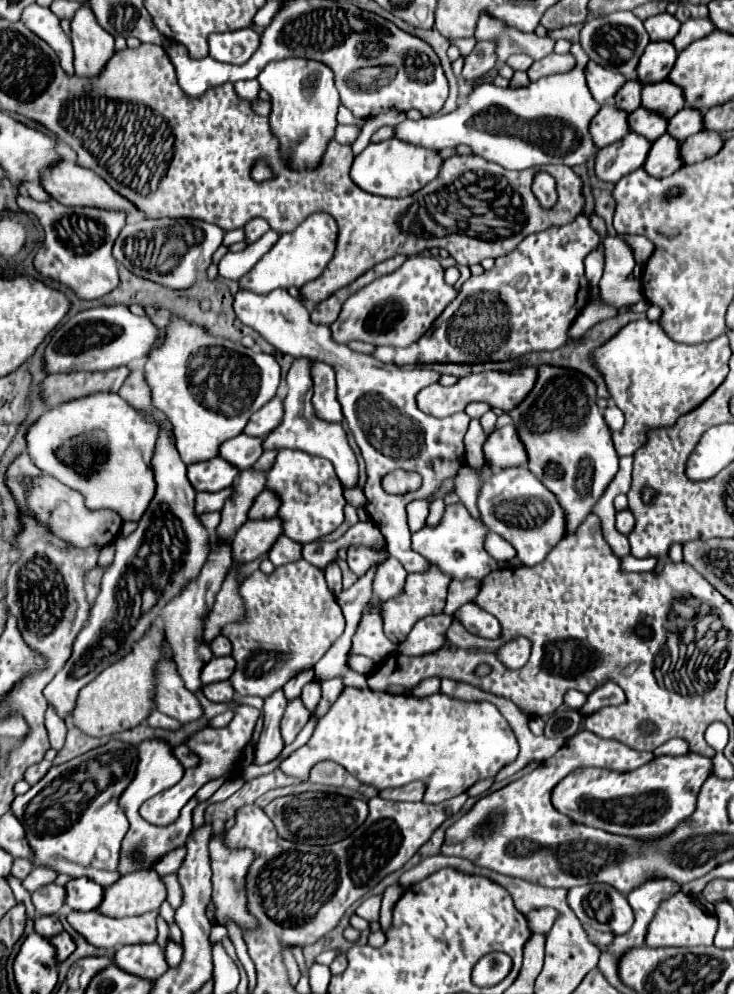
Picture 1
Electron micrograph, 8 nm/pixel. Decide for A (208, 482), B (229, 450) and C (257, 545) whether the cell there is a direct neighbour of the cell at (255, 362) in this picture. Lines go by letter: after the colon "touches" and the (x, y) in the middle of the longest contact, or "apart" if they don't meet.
A: touches (203, 460)
B: touches (225, 440)
C: apart

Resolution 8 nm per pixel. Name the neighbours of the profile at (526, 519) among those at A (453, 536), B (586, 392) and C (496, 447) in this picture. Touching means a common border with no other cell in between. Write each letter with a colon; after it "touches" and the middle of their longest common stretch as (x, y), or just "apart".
A: touches (485, 523)
B: touches (551, 493)
C: touches (509, 466)

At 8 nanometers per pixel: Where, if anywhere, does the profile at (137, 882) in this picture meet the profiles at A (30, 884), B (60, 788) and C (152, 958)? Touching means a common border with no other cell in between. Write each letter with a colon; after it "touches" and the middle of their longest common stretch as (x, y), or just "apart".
A: apart
B: touches (112, 883)
C: apart

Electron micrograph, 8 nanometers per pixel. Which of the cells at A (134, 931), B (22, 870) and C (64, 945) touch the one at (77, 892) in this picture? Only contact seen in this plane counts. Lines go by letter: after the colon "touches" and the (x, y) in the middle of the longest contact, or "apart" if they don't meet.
A: touches (81, 910)
B: apart
C: apart

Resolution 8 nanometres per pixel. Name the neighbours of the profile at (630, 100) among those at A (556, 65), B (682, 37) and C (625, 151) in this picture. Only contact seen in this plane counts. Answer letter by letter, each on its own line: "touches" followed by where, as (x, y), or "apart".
A: apart
B: apart
C: apart

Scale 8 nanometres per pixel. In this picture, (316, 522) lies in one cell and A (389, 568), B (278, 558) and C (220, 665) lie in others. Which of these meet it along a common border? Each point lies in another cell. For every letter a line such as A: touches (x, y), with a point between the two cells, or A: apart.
A: apart
B: touches (291, 538)
C: apart

